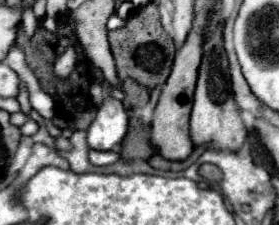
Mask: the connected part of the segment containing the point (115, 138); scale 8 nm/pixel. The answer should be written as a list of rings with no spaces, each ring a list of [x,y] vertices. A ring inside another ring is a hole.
[[[113,97],[105,99],[97,107],[97,115],[91,127],[87,129],[89,147],[95,151],[115,149],[123,141],[127,133],[127,125],[129,125],[129,113],[123,107],[123,103]]]

